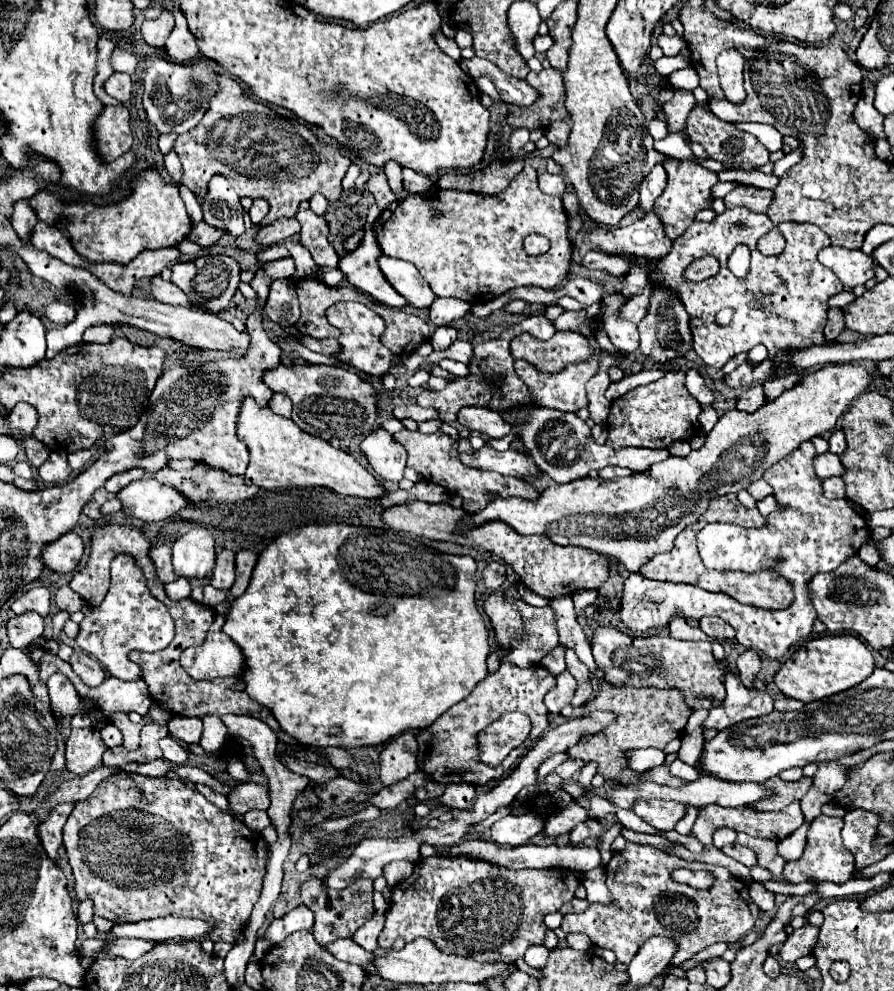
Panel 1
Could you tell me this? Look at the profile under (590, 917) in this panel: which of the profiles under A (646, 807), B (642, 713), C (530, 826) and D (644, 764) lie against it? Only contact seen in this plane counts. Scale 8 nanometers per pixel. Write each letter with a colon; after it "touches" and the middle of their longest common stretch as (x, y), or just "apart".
A: apart
B: apart
C: apart
D: apart

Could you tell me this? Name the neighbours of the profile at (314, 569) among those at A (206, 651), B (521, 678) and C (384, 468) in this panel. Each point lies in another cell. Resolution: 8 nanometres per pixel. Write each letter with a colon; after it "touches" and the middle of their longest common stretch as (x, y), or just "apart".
A: touches (236, 645)
B: touches (453, 705)
C: apart

